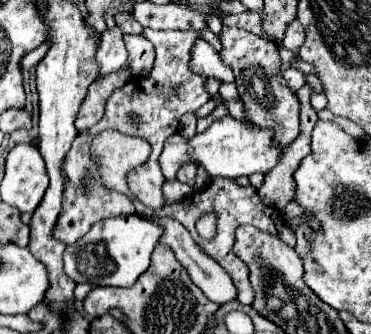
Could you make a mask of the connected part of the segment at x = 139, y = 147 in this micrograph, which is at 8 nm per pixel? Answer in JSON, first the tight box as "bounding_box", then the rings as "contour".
{"bounding_box":[92,131,150,195],"contour":[[[102,131],[92,141],[92,151],[100,157],[100,173],[106,187],[128,195],[126,173],[142,165],[146,157],[150,157],[150,145],[142,137],[128,137],[118,139],[122,133],[118,131]]]}

